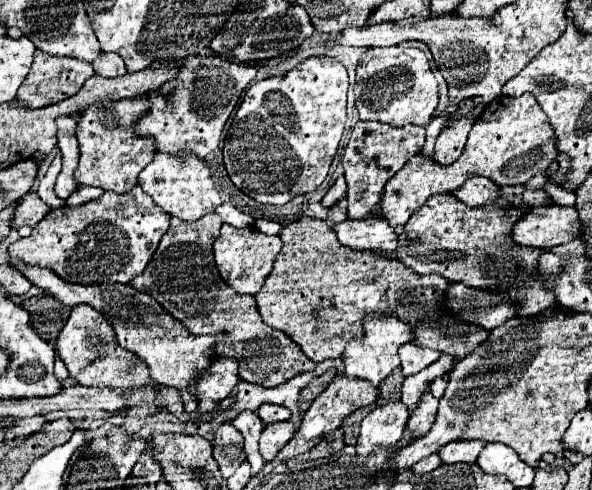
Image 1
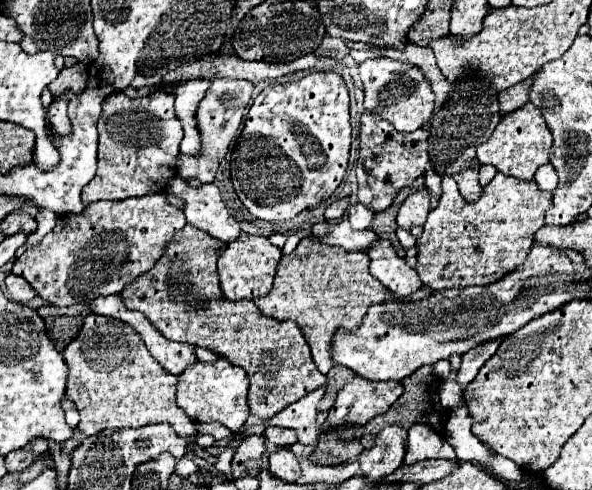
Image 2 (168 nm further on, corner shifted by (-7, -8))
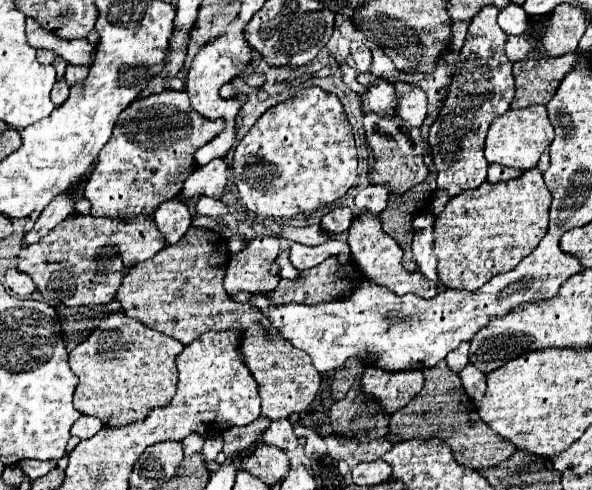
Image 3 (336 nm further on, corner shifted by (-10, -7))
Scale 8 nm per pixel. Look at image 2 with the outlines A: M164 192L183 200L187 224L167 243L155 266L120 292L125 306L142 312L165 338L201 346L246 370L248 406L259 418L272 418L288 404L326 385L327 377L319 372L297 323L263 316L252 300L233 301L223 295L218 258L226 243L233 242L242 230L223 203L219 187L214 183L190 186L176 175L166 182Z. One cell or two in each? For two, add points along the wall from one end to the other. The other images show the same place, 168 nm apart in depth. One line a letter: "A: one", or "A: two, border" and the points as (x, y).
A: two, border (187, 223), (198, 227), (225, 243)

